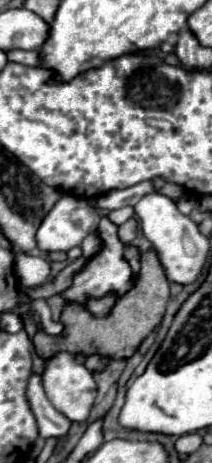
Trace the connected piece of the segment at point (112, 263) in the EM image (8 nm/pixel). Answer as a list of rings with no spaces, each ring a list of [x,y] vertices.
[[[107,215],[101,217],[101,223],[99,223],[99,237],[101,237],[101,249],[85,263],[85,267],[73,277],[73,283],[71,287],[67,287],[65,291],[61,291],[61,297],[65,299],[65,303],[81,303],[85,305],[87,299],[101,299],[105,295],[111,295],[115,293],[117,297],[125,295],[127,291],[133,289],[135,285],[135,277],[133,277],[133,271],[129,267],[129,261],[123,257],[125,253],[125,243],[119,241],[117,237],[117,225],[109,221]]]

